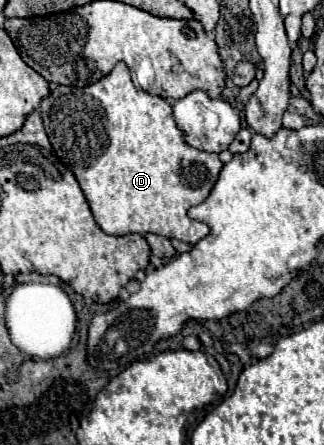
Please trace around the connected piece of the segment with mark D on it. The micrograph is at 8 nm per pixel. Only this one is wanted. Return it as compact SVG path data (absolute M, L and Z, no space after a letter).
M118 62L114 70L96 84L84 88L54 86L42 102L40 114L54 152L76 176L98 226L106 234L122 236L136 232L144 236L152 232L164 238L178 238L188 244L196 244L210 234L206 224L190 220L186 212L190 206L204 202L214 188L222 170L218 154L188 146L174 122L172 106L164 98L136 88L124 62Z

